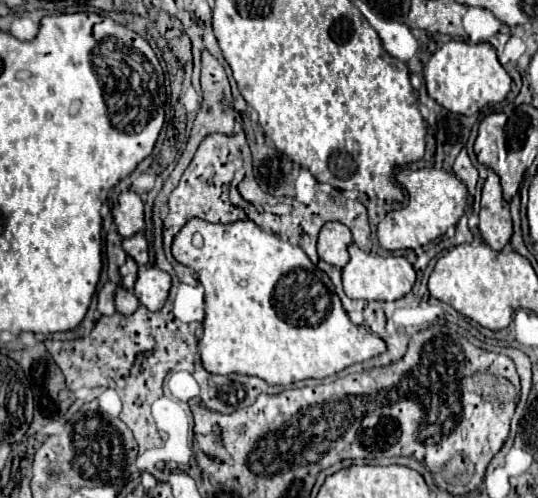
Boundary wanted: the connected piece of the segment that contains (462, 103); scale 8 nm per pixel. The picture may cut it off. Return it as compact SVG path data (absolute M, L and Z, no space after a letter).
M449 41L433 53L429 63L423 67L423 77L429 97L447 111L461 115L477 114L483 105L503 101L511 89L511 77L497 61L491 43L469 45L465 41Z

